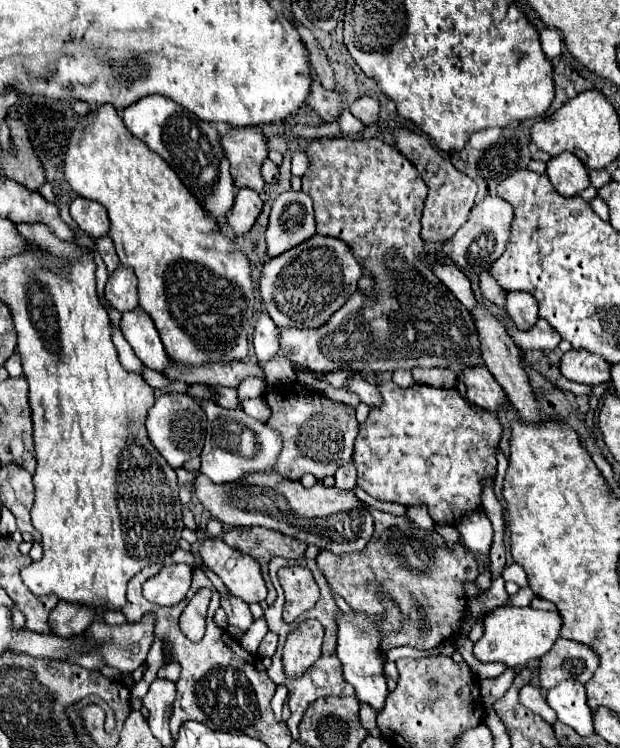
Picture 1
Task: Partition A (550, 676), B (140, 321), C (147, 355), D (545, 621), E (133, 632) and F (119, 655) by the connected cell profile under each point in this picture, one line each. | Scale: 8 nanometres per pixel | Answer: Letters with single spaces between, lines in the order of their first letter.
A
B C
D
E F

